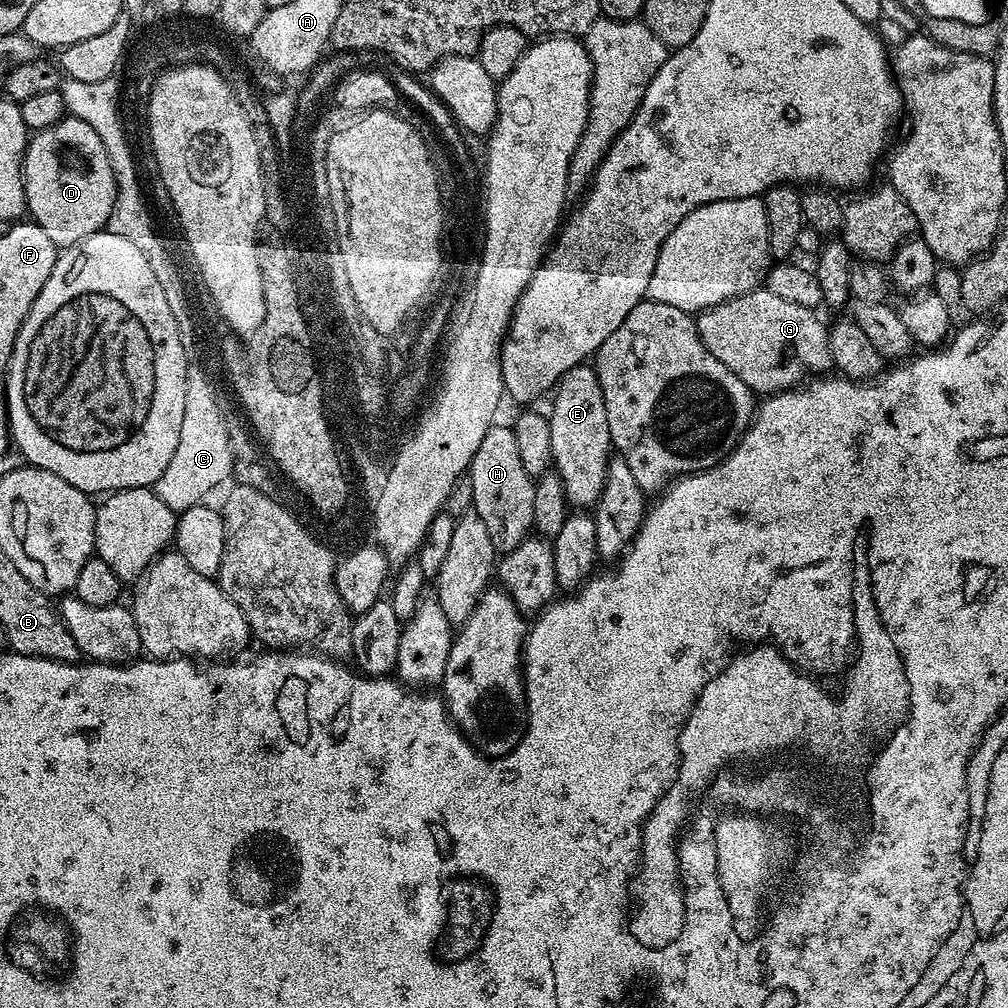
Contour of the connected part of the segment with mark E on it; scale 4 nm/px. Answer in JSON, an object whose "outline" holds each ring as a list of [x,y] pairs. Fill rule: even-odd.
{"outline":[[[588,362],[574,366],[560,379],[552,398],[552,412],[547,413],[547,419],[550,426],[554,470],[562,478],[564,497],[568,499],[569,505],[576,510],[591,509],[602,494],[606,482],[606,466],[614,452],[610,438],[610,422],[606,422],[606,402],[602,398],[602,386],[598,382],[595,367]]]}

